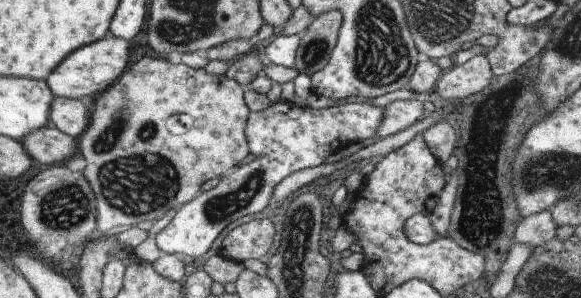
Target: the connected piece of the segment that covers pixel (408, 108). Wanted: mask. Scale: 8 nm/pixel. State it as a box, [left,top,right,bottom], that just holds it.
[374,99,422,140]

